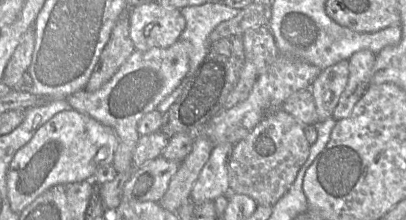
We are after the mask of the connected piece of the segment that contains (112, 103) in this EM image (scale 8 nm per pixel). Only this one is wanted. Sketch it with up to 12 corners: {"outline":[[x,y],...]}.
{"outline":[[188,44],[135,49],[70,106],[112,128],[134,170],[138,123],[185,79]]}

